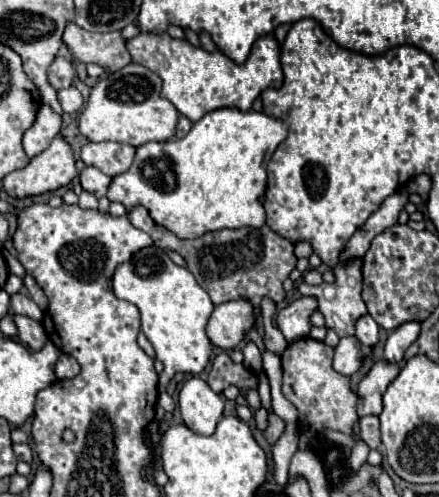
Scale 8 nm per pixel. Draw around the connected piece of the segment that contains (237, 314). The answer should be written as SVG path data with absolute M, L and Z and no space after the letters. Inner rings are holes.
M227 301L213 309L207 323L207 337L213 347L233 349L253 327L253 307L247 301Z

